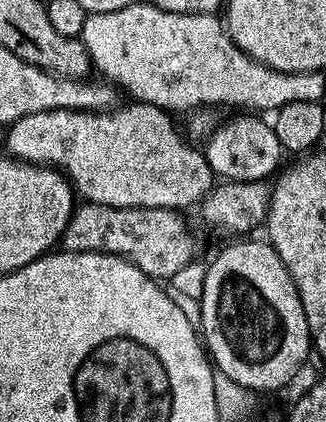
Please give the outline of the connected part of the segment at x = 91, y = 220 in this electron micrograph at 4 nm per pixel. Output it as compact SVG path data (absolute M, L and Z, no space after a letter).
M101 203L76 204L61 238L68 253L112 253L131 261L152 279L175 277L191 261L195 241L183 222L184 214L174 209L102 206Z

